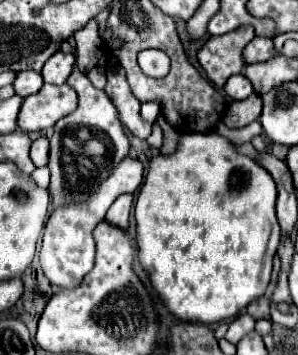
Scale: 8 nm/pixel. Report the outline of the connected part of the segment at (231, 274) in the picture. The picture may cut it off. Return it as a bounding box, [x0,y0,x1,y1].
[135,132,281,324]

